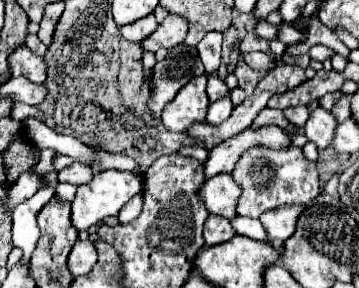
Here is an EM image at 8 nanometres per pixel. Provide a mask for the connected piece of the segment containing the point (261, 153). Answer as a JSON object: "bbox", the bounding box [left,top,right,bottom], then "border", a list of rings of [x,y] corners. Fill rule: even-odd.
{"bbox":[231,146,321,218],"border":[[[291,146],[289,150],[247,150],[231,174],[235,182],[243,186],[243,194],[237,206],[239,216],[259,218],[263,212],[285,204],[309,204],[321,192],[315,162],[309,162],[303,156],[303,150],[295,146]]]}

